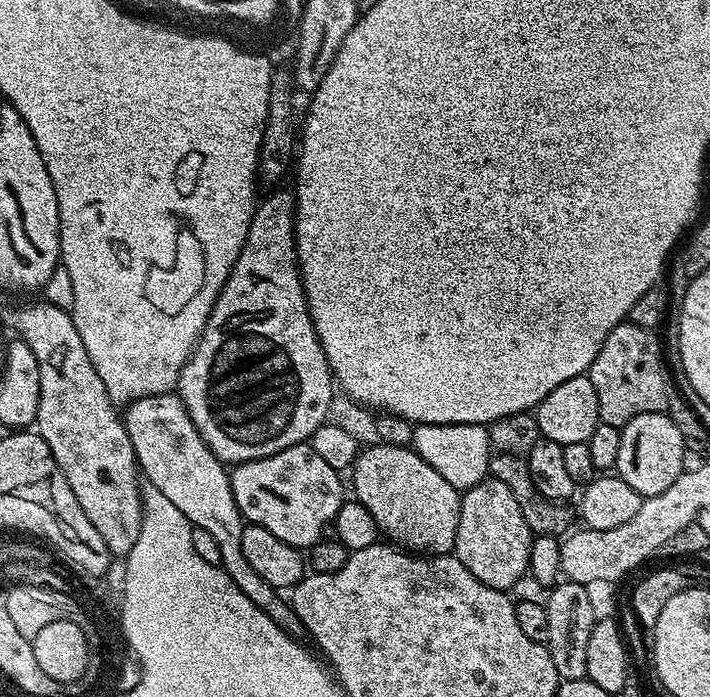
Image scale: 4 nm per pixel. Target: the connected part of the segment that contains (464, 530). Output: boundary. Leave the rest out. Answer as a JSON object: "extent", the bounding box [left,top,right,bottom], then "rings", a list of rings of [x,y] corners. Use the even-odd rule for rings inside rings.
{"extent":[454,478,534,590],"rings":[[[487,478],[468,489],[460,498],[457,538],[454,547],[456,559],[482,582],[491,588],[512,590],[528,572],[530,546],[534,533],[526,526],[518,501],[506,482]]]}

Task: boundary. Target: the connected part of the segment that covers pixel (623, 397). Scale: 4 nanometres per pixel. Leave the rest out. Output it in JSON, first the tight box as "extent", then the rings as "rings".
{"extent":[586,322,674,429],"rings":[[[625,322],[614,326],[606,342],[602,342],[598,358],[594,358],[586,373],[598,393],[600,423],[621,429],[630,422],[630,418],[638,418],[638,414],[669,411],[672,392],[674,396],[674,376],[664,365],[664,352],[656,335],[653,329]]]}

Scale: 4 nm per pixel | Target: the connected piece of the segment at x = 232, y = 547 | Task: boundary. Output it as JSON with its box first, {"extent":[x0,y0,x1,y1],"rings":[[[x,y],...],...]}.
{"extent":[122,392,302,637],"rings":[[[164,392],[160,396],[138,398],[123,409],[122,419],[126,426],[126,434],[130,434],[130,442],[134,446],[136,462],[143,479],[151,487],[157,488],[173,506],[178,506],[178,510],[182,510],[182,514],[186,514],[186,518],[193,528],[207,530],[214,537],[220,555],[219,565],[224,569],[224,573],[236,583],[238,590],[242,590],[242,594],[246,594],[246,598],[250,598],[250,602],[254,602],[254,606],[262,609],[283,632],[288,633],[289,636],[299,637],[302,625],[300,619],[294,614],[291,603],[285,597],[283,600],[280,597],[283,595],[277,589],[272,588],[270,582],[266,582],[266,578],[262,578],[262,574],[257,574],[254,566],[250,566],[250,562],[246,562],[246,554],[242,554],[242,530],[246,521],[238,510],[238,502],[234,502],[234,490],[229,469],[212,453],[210,446],[206,446],[206,442],[198,434],[198,430],[186,410],[186,406],[180,401],[179,395]]]}

